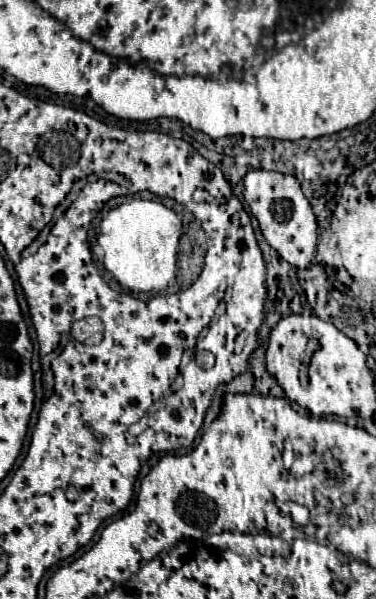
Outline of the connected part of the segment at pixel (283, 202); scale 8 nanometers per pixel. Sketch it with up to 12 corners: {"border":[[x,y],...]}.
{"border":[[257,169],[243,197],[287,263],[309,267],[319,227],[297,177]]}

